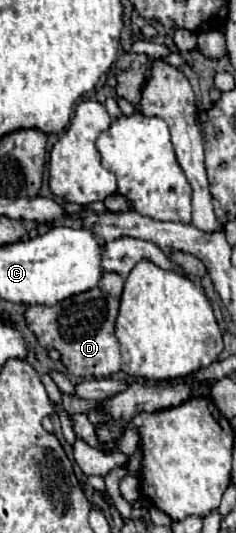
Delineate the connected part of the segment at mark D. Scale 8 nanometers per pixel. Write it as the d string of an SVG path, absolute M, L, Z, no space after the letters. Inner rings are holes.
M107 272L99 286L95 290L87 290L87 294L71 296L55 306L27 306L27 325L43 348L55 348L61 352L61 362L71 374L105 378L121 368L119 342L115 338L121 292L123 280L119 274Z

